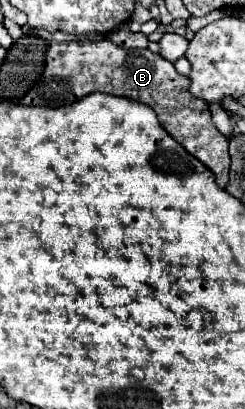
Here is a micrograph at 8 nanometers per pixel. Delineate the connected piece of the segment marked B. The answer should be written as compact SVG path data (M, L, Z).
M110 39L52 43L46 51L46 67L34 87L18 101L22 105L62 107L90 93L110 93L150 105L162 127L214 175L220 187L228 183L228 139L214 127L208 103L190 95L190 79L180 75L174 65L148 49L122 49Z

